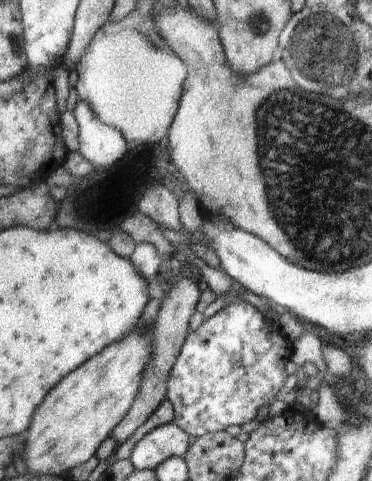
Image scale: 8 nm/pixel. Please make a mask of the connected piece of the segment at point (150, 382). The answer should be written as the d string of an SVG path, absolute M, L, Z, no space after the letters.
M189 278L180 279L178 282L174 282L172 285L167 283L166 293L161 300L161 308L155 318L155 322L151 328L153 334L151 334L151 362L149 366L145 368L143 373L143 380L141 380L141 388L135 400L133 400L133 406L129 409L129 412L125 414L125 418L117 424L115 430L112 431L113 438L117 440L117 444L120 446L129 440L139 426L143 426L156 408L159 408L163 399L166 398L167 392L167 380L169 373L177 356L181 352L183 342L187 338L190 331L190 318L196 312L196 304L199 302L199 289L195 282Z

